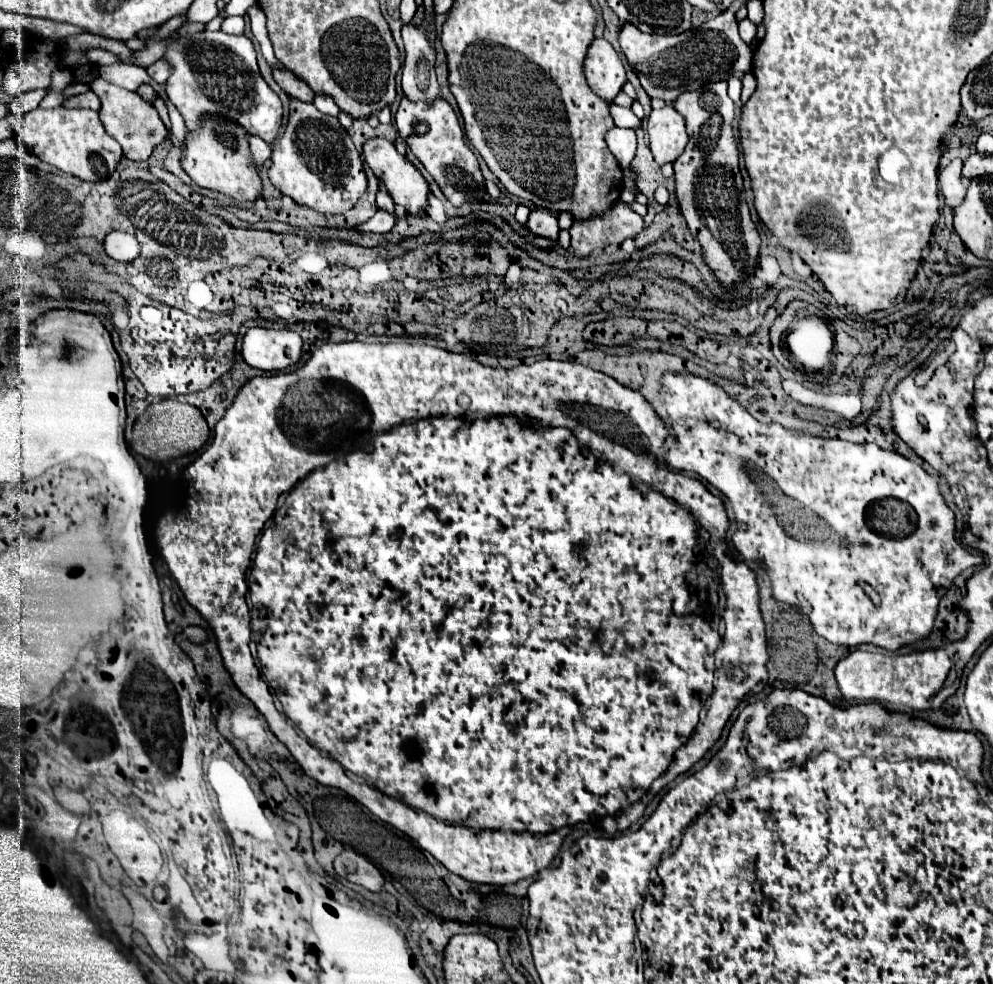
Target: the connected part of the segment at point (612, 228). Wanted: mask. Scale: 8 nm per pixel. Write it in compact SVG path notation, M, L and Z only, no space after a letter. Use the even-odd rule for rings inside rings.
M618 200L600 216L576 220L570 228L572 252L588 256L604 250L608 244L622 244L626 238L635 238L644 228L644 220L630 204Z

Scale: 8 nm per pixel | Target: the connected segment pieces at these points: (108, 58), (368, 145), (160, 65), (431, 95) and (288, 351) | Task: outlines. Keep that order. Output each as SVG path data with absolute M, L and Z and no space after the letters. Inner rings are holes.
M94 48L94 50L88 50L86 52L90 64L94 66L110 66L110 64L118 64L120 62L120 56L108 52L108 50L102 50L102 48Z
M374 136L374 138L366 140L364 146L362 146L362 154L364 154L366 164L372 168L372 172L384 184L384 188L388 190L388 194L392 196L392 200L396 204L400 204L410 214L424 212L426 198L428 198L428 192L430 192L428 184L426 184L424 176L420 174L420 170L406 156L402 156L390 140L386 140L382 136Z
M158 60L156 64L148 66L146 70L148 70L150 78L154 78L154 82L156 82L156 84L160 84L160 86L164 86L166 78L170 76L170 66L168 66L164 60Z
M426 14L420 24L402 26L404 40L404 68L402 68L402 90L410 100L434 100L440 96L440 86L436 80L436 46L428 40L428 20Z
M254 326L242 342L242 358L258 370L284 370L298 362L302 354L302 338L294 330L276 330Z

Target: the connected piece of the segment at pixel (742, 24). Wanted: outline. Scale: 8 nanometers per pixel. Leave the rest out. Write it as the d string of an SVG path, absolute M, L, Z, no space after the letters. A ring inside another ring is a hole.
M748 18L738 22L738 31L740 37L747 44L750 44L753 39L756 37L757 29L755 24L753 24Z

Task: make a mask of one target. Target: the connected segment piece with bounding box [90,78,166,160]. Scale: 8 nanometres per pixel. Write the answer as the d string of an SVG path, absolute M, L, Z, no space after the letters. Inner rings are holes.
M96 78L90 84L90 88L92 88L92 92L96 92L96 96L100 98L102 106L104 106L104 108L100 108L100 120L104 124L106 132L118 140L118 144L124 150L124 156L130 160L146 160L152 154L154 146L158 146L166 138L166 126L160 120L154 106L150 102L142 100L136 92L114 86L114 84L106 82L104 78Z

